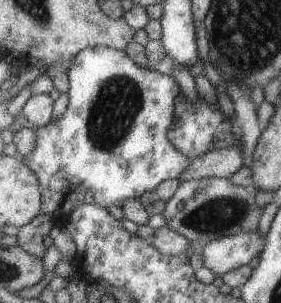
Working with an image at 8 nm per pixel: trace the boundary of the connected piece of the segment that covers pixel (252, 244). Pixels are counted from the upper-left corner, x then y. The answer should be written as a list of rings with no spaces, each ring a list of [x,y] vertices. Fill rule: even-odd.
[[[257,230],[208,242],[201,253],[203,266],[217,276],[223,276],[240,266],[249,265],[251,259],[263,250],[265,239],[260,235]]]

